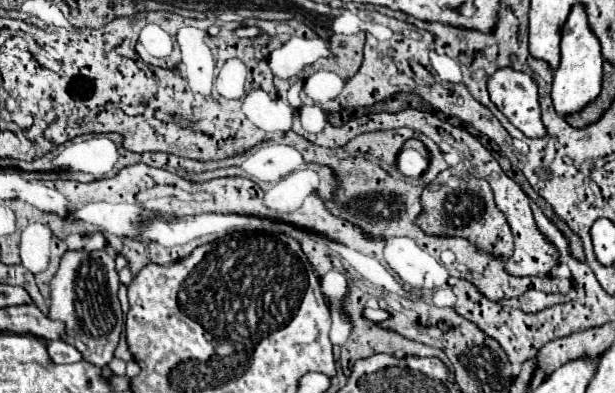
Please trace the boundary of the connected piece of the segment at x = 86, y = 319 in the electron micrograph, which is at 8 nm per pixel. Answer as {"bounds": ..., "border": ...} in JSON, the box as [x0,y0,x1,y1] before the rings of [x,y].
{"bounds":[49,250,123,368],"border":[[[81,250],[65,252],[59,270],[51,280],[49,318],[61,320],[65,324],[61,340],[75,346],[85,362],[91,362],[99,368],[111,362],[123,330],[123,314],[117,300],[117,288],[119,276],[115,270],[115,260],[105,250],[91,254]]]}

